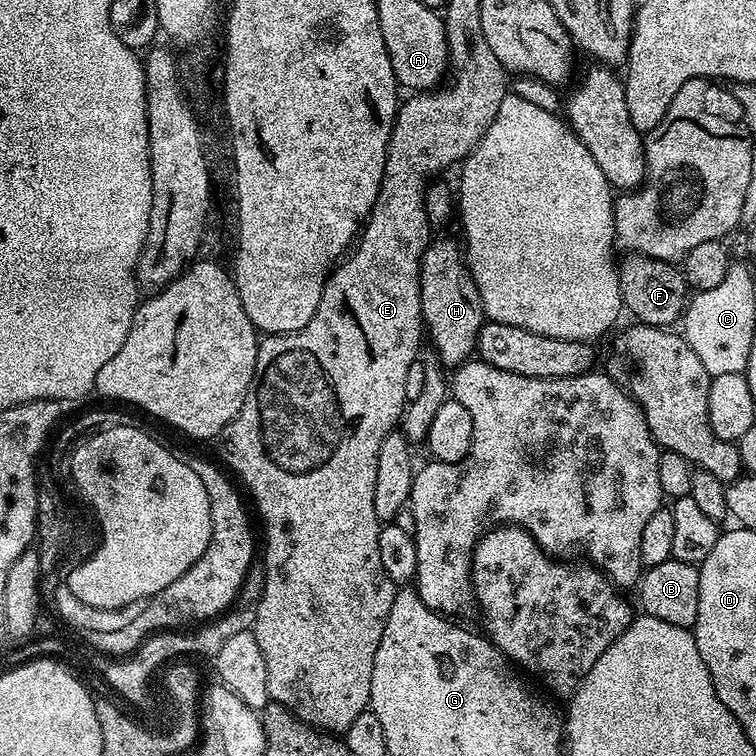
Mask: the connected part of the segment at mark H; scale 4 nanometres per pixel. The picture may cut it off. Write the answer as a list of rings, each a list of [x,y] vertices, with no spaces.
[[[433,239],[425,248],[420,259],[420,315],[422,328],[432,339],[431,347],[440,360],[441,365],[459,366],[476,352],[476,339],[480,337],[480,328],[486,323],[482,298],[478,294],[478,286],[470,274],[462,248],[459,243],[452,240]]]

